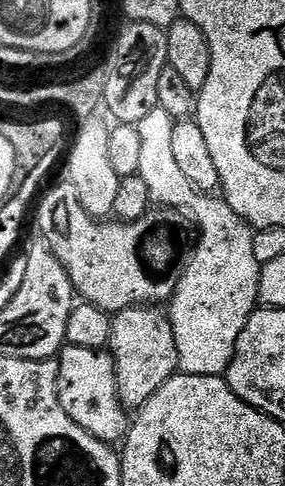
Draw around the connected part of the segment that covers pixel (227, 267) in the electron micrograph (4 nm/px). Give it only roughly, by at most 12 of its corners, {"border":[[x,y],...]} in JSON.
{"border":[[176,117],[141,118],[138,175],[197,243],[169,301],[185,376],[223,376],[259,304],[255,232],[197,191]]}

